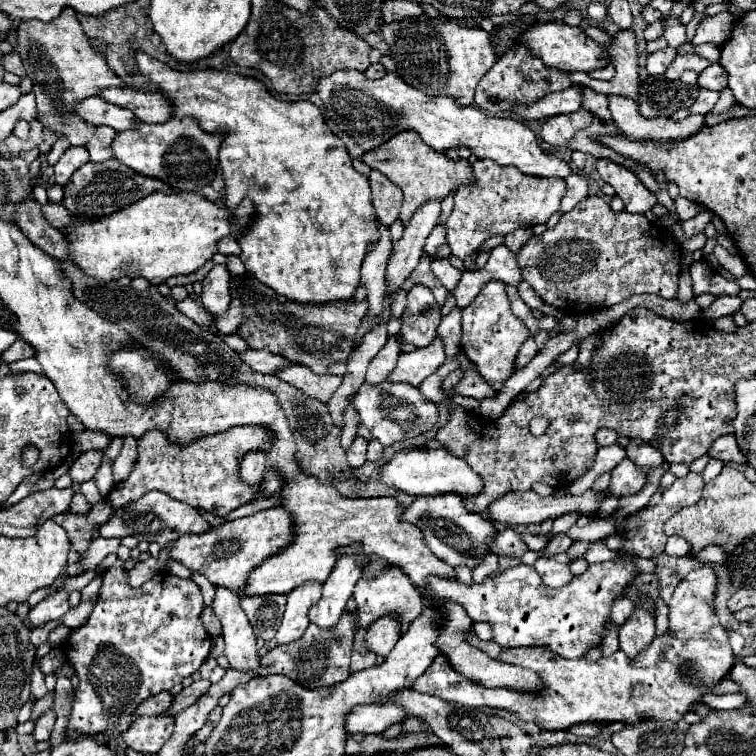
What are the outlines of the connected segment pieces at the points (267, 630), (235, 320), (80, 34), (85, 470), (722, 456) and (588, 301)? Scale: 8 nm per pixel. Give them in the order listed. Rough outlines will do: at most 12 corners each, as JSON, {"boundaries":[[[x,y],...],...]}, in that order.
{"boundaries":[[[241,596],[255,636],[271,642],[285,596]],[[239,300],[223,318],[215,318],[219,332],[235,334],[243,322]],[[75,12],[21,22],[37,120],[87,146],[75,106],[123,80]],[[83,452],[69,468],[73,482],[87,482],[101,466],[101,452]],[[733,434],[719,438],[709,456],[749,466]],[[591,196],[517,258],[579,316],[643,292],[675,300],[667,228]]]}

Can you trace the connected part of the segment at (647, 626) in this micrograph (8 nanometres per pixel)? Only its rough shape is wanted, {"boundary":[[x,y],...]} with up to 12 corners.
{"boundary":[[647,598],[619,628],[619,648],[637,658],[655,638]]}

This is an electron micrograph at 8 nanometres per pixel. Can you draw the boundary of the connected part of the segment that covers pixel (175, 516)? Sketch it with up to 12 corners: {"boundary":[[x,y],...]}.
{"boundary":[[151,492],[103,524],[105,538],[171,546],[209,532],[197,508]]}

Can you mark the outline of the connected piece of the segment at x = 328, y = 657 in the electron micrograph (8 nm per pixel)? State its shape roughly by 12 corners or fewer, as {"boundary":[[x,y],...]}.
{"boundary":[[353,618],[335,630],[309,626],[299,642],[263,656],[259,676],[303,688],[349,676]]}

